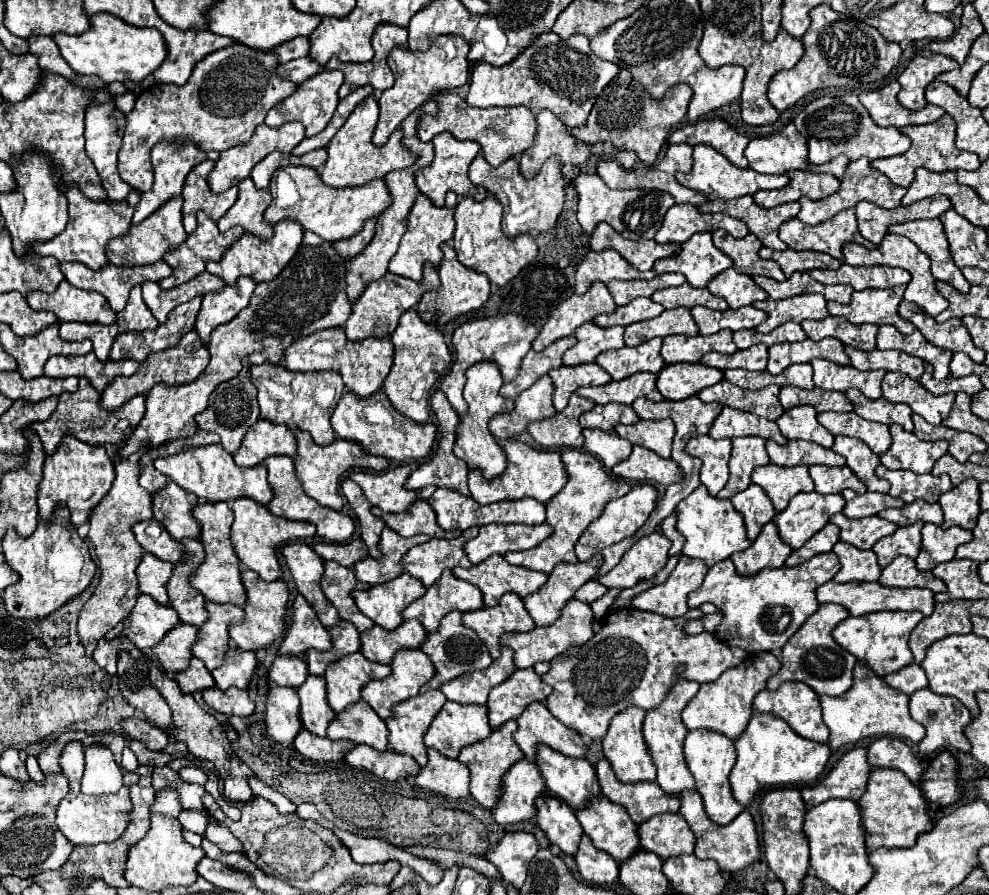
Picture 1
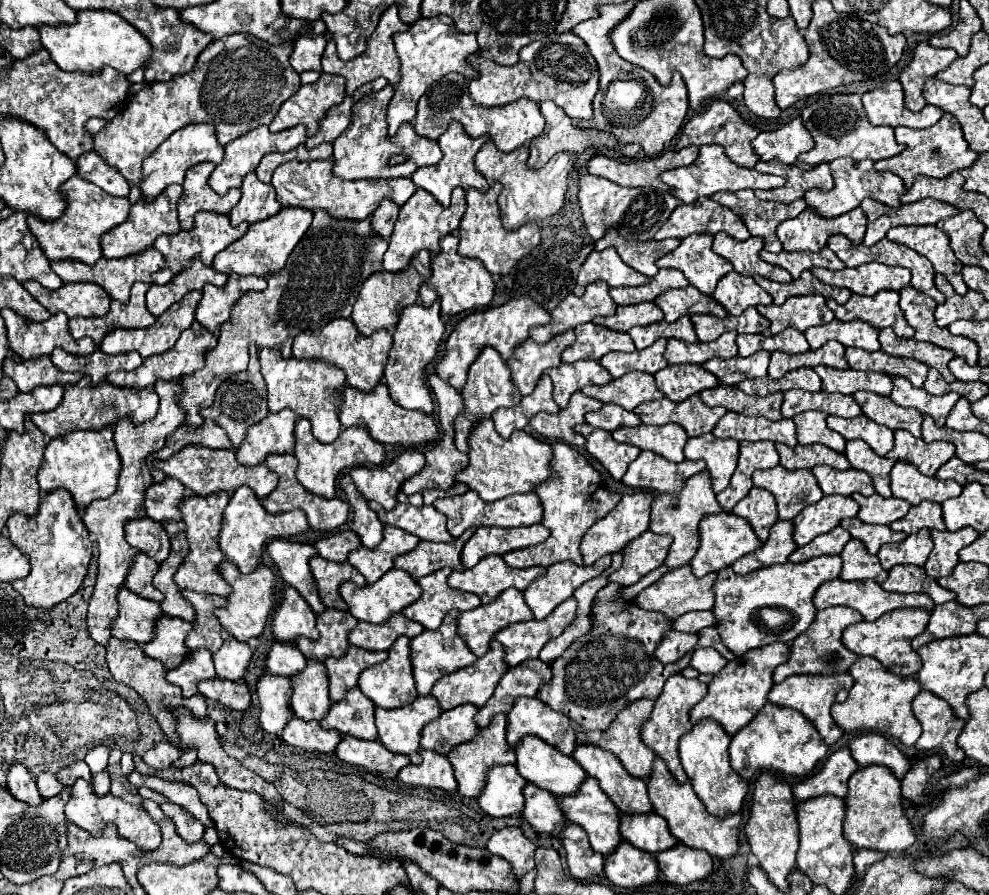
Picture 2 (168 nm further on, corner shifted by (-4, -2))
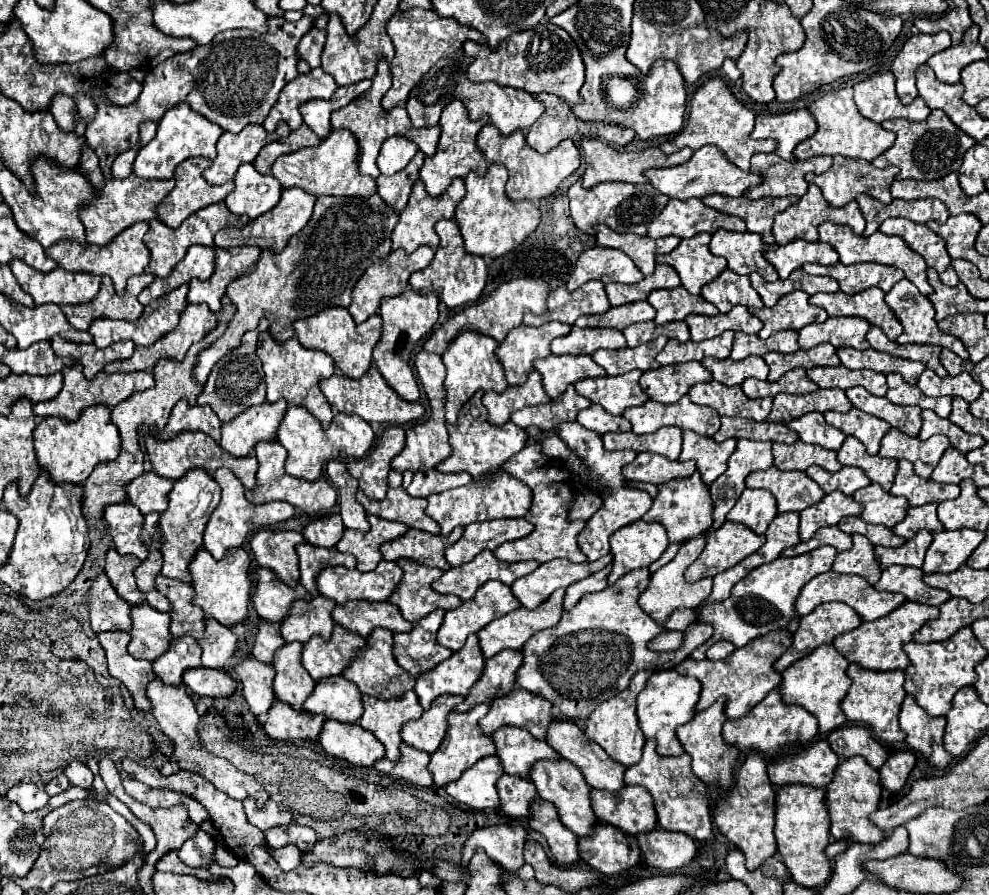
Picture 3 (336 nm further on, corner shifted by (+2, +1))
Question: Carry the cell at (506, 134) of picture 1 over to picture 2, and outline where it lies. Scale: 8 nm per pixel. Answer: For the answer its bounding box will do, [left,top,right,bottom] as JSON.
[415,74,545,152]

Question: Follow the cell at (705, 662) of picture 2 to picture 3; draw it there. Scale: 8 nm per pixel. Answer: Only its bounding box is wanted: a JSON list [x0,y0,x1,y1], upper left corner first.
[691,547,837,661]

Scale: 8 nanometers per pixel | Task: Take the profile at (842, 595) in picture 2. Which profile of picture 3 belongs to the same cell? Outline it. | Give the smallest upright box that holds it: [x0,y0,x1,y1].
[795,571,905,621]

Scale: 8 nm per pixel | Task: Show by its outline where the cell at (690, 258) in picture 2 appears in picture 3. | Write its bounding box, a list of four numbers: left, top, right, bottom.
[657,233,727,295]

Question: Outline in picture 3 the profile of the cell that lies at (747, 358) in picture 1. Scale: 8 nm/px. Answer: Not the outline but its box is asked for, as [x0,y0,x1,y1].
[701,357,769,387]

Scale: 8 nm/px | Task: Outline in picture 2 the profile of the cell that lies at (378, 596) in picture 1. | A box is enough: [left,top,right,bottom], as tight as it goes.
[339,568,421,624]

